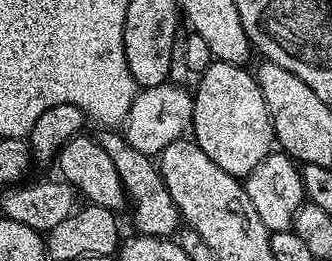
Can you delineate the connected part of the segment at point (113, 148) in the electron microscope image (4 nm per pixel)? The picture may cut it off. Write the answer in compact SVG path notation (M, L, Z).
M118 130L100 131L103 132L98 132L97 138L101 149L109 153L109 161L113 161L113 169L117 169L117 177L121 177L123 190L129 196L129 212L131 211L131 219L135 222L134 230L141 235L174 236L180 230L181 216L173 197L169 197L169 189L156 160L145 153L137 153L137 149L133 149L133 145L129 145Z

